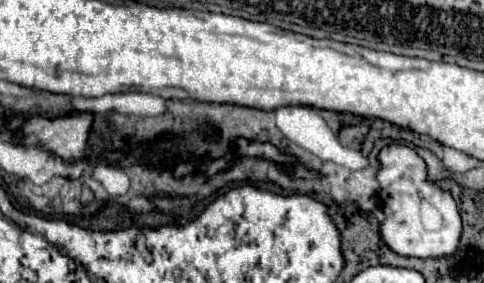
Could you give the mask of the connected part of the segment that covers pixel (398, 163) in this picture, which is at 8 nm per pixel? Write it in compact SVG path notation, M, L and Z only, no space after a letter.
M392 144L386 146L380 152L380 170L378 170L378 182L382 186L380 190L380 214L384 216L380 224L380 234L384 242L400 256L414 256L414 258L444 258L444 256L454 256L460 244L462 236L462 220L456 208L454 198L450 192L444 192L438 188L438 184L432 184L426 180L426 164L424 160L408 146L402 144Z

